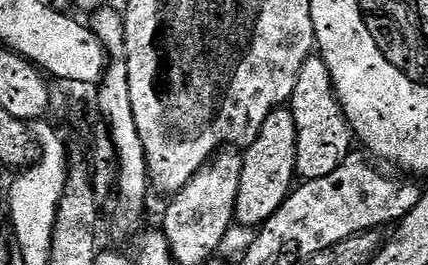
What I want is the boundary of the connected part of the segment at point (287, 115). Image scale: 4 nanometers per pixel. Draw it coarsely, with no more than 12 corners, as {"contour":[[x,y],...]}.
{"contour":[[267,115],[244,150],[235,221],[260,227],[290,200],[295,115]]}

